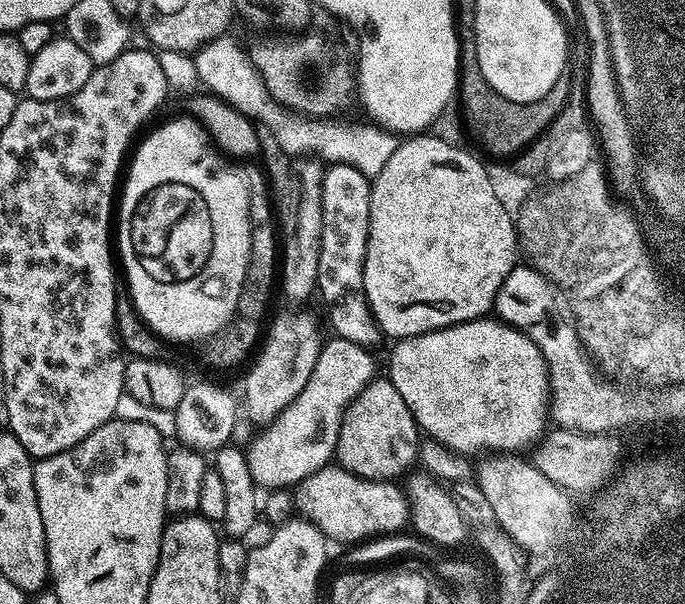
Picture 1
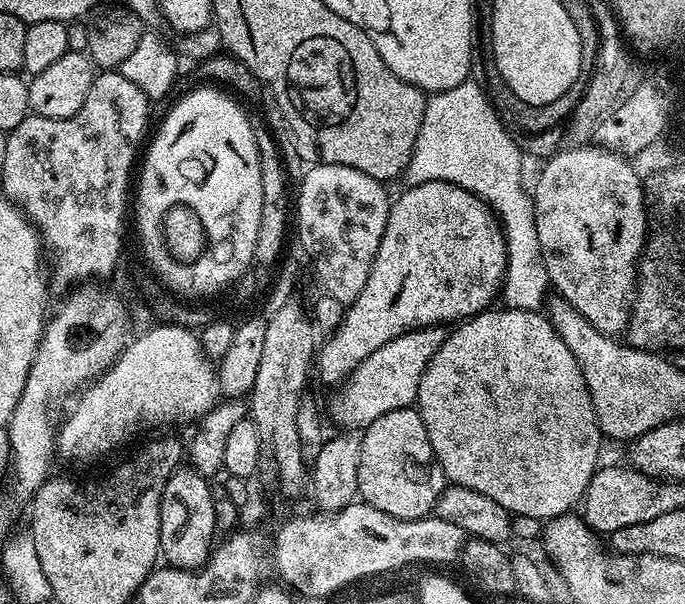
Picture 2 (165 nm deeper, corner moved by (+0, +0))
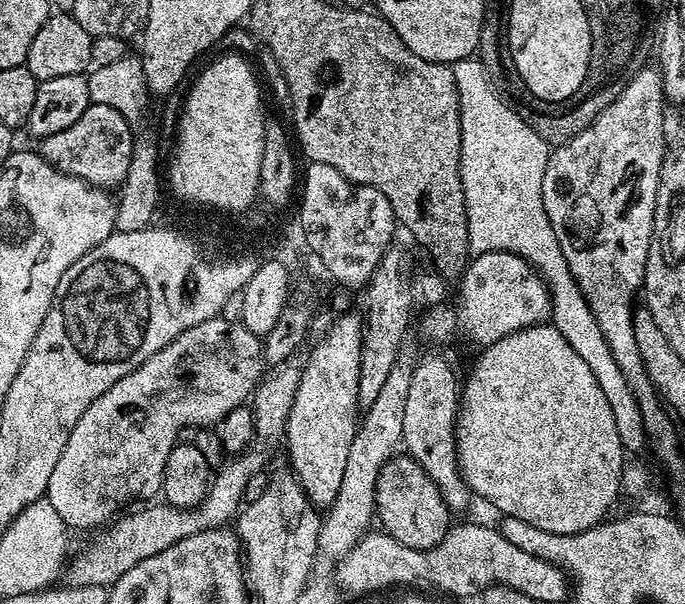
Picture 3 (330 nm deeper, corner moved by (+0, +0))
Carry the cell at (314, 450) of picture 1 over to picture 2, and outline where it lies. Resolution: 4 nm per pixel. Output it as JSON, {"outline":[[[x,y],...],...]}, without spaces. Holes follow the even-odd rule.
{"outline":[[[440,326],[418,328],[407,332],[374,350],[341,380],[336,392],[328,400],[328,412],[340,430],[363,430],[390,411],[411,408],[416,403],[418,382],[430,358],[444,341],[445,329]]]}

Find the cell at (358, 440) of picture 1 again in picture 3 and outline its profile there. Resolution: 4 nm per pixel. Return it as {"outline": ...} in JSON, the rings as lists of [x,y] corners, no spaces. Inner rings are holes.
{"outline":[[[407,454],[393,455],[382,465],[376,482],[375,515],[383,531],[411,548],[433,548],[450,526],[450,509],[439,487]]]}

